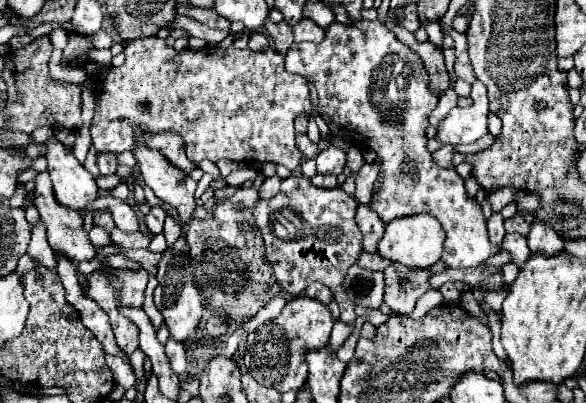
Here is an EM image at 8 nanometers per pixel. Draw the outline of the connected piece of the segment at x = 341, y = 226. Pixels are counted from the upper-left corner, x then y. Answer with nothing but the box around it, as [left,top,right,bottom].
[253,177,361,325]

